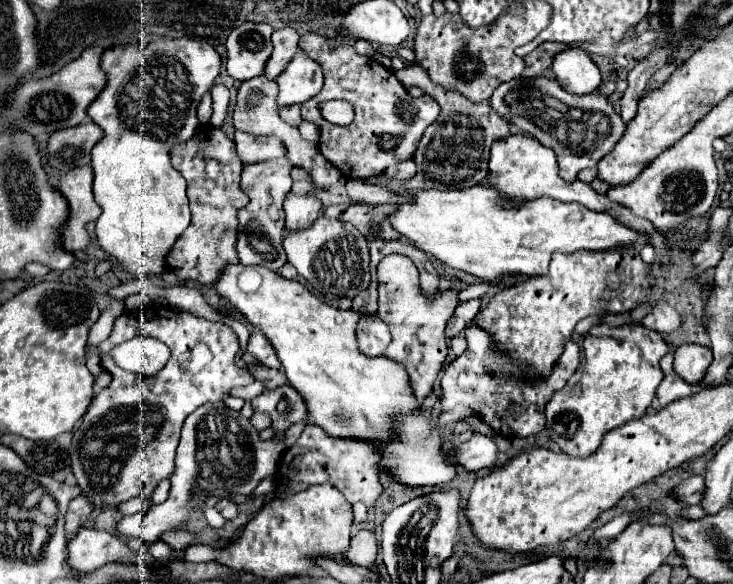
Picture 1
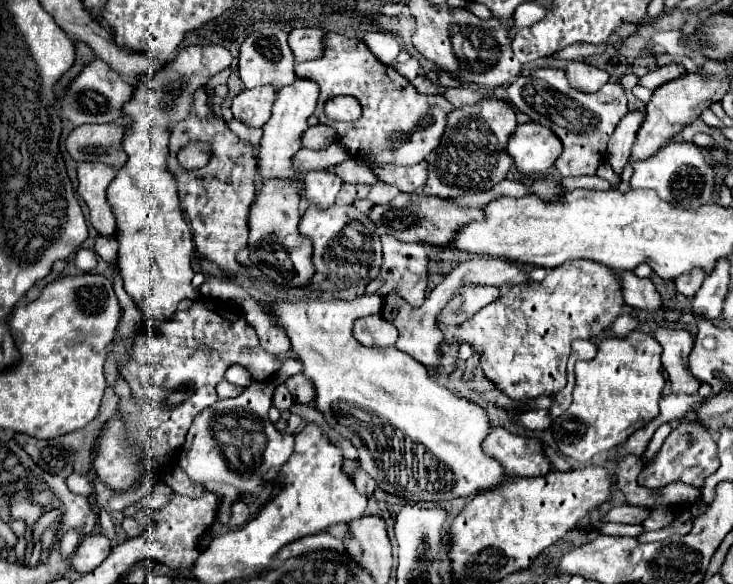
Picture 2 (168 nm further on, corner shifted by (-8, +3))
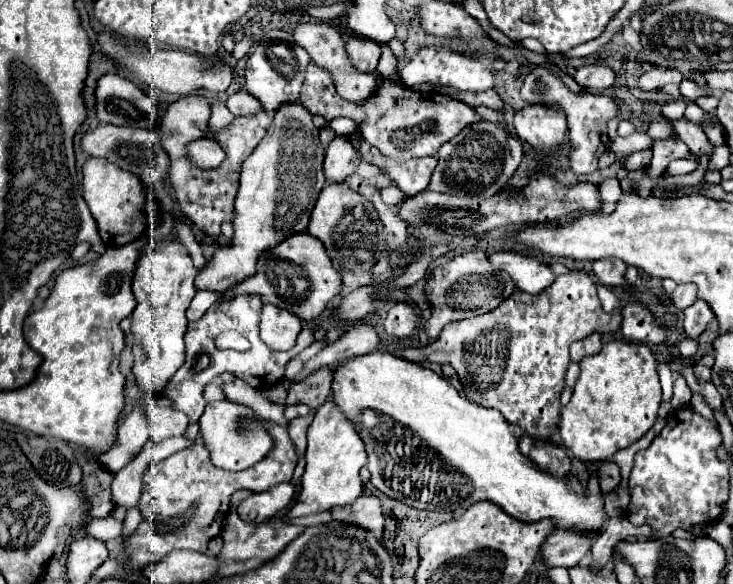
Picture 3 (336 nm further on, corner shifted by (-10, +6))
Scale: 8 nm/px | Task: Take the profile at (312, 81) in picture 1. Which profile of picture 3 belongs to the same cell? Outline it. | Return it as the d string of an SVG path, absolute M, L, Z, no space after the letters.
M284 104L274 112L272 126L242 166L240 190L236 196L234 238L228 248L216 250L212 260L198 272L194 282L197 290L224 294L254 276L258 256L264 250L306 230L324 184L324 148L318 140L318 128L312 124L312 116L302 104Z

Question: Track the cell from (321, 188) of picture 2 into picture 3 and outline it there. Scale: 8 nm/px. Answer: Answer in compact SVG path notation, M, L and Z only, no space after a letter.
M336 136L328 148L324 158L324 172L328 182L344 182L344 178L356 172L362 156L358 148L350 142L348 136Z

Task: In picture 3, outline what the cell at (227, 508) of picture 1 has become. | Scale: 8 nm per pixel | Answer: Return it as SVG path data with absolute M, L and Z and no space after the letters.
M284 482L268 492L248 496L238 504L236 512L244 522L266 522L272 516L276 516L280 510L288 508L294 500L294 494L296 494L294 486Z

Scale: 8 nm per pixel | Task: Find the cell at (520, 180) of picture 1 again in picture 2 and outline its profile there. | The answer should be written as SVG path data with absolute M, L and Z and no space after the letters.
M530 121L518 125L508 141L514 167L524 177L544 175L562 153L560 139L546 127Z

